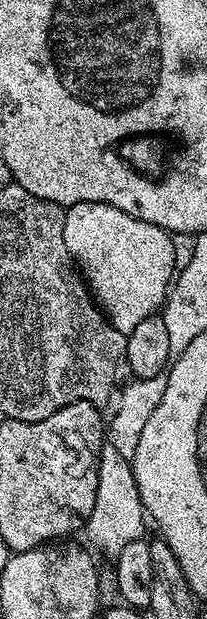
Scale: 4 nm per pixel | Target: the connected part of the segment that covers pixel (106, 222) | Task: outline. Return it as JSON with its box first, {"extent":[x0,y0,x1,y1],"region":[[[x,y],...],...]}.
{"extent":[64,203,176,335],"region":[[[73,203],[70,207],[65,208],[65,213],[64,246],[66,247],[66,252],[69,253],[70,258],[74,260],[82,278],[86,280],[86,285],[90,288],[91,295],[94,296],[94,302],[98,304],[106,320],[109,321],[121,335],[130,335],[132,329],[136,329],[136,325],[140,325],[140,321],[144,321],[144,317],[152,317],[161,312],[166,302],[166,297],[170,294],[172,280],[176,275],[173,243],[175,240],[172,238],[171,232],[160,229],[160,225],[152,225],[148,221],[140,221],[136,217],[124,213],[124,209],[116,209],[116,205],[108,205],[107,203]]]}

